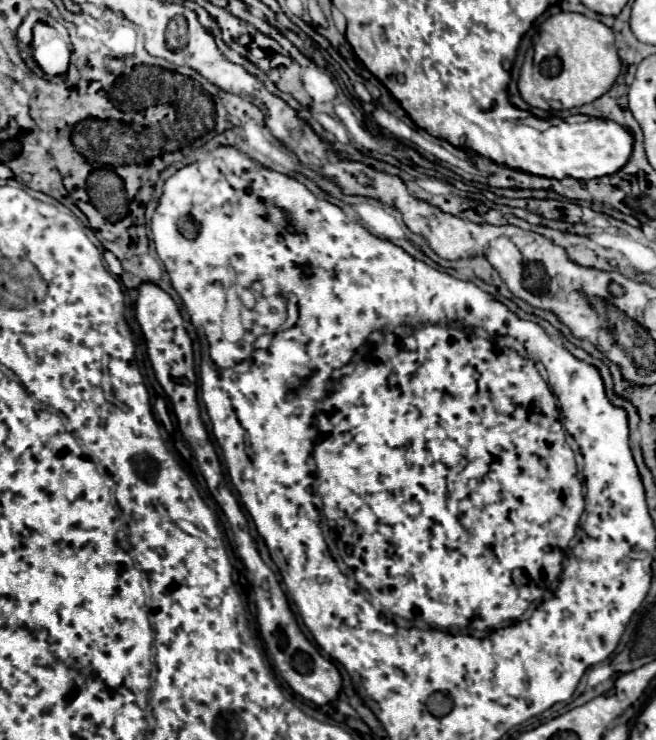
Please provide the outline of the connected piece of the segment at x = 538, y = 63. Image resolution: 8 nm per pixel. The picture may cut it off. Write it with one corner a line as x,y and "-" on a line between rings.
559,13
549,17
543,25
541,25
541,33
533,39
523,67
521,67
521,75
519,75
519,93
521,97
531,105
531,107
539,107
539,109
555,109
555,111
563,111
563,109
571,109
571,107
581,107
587,103
593,103
595,99
599,99
601,95
605,95
611,85
615,83
615,79
621,73
621,61
617,55
617,49
613,45
613,31
603,25
597,19
589,19
581,13

